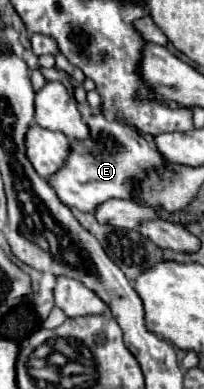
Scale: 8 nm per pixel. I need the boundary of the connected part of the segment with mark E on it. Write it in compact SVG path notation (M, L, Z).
M91 116L87 120L89 138L71 142L69 156L61 170L49 176L49 184L53 186L57 198L65 202L65 206L93 214L97 206L111 198L137 200L135 186L147 176L149 170L157 170L165 164L165 158L147 144L137 130L119 124L115 120L107 120L105 116Z

